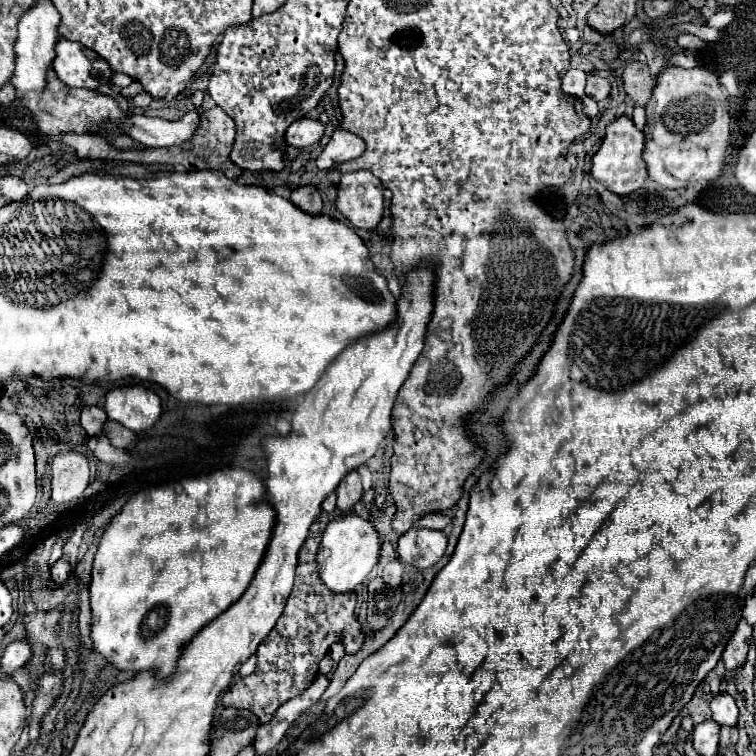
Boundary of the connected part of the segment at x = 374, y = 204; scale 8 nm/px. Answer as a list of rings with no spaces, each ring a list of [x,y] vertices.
[[[368,170],[342,174],[336,208],[358,228],[374,228],[384,212],[384,186]]]

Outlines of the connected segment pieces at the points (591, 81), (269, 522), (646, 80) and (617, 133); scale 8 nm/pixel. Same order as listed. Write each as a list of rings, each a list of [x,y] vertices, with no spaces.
[[[588,74],[588,82],[586,82],[586,94],[590,98],[594,98],[596,102],[604,100],[610,94],[610,82],[598,74]]]
[[[220,468],[204,476],[194,476],[194,478],[184,478],[180,484],[174,486],[156,486],[142,490],[138,494],[131,496],[130,500],[124,504],[122,512],[112,520],[112,524],[104,530],[98,552],[92,562],[92,582],[88,586],[90,592],[90,610],[92,610],[92,622],[90,622],[90,638],[94,644],[94,650],[100,652],[114,668],[118,670],[134,670],[134,672],[154,672],[158,678],[166,678],[174,672],[178,664],[178,656],[182,654],[182,648],[186,642],[190,642],[208,622],[212,622],[218,614],[222,614],[226,608],[230,608],[242,592],[248,588],[262,556],[268,546],[272,528],[274,528],[274,510],[268,500],[264,482],[252,474],[250,470],[244,468]]]
[[[630,62],[630,64],[626,64],[626,68],[622,72],[622,84],[624,84],[624,90],[636,100],[636,104],[646,106],[656,80],[650,76],[646,64]]]
[[[624,114],[606,126],[606,136],[604,136],[598,152],[592,156],[590,174],[594,176],[594,180],[598,180],[610,192],[628,196],[630,192],[638,190],[644,184],[644,180],[648,178],[646,164],[640,158],[642,148],[644,148],[644,134],[636,128],[634,120]]]

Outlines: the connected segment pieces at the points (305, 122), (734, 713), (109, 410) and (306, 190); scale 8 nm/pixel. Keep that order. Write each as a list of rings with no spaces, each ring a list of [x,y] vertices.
[[[302,118],[296,120],[288,126],[286,130],[286,146],[294,146],[294,148],[306,148],[314,142],[318,142],[324,134],[324,124],[320,124],[314,118]]]
[[[718,694],[710,702],[712,708],[712,720],[720,726],[738,728],[738,706],[730,694]]]
[[[142,384],[118,386],[106,394],[106,414],[128,430],[142,432],[151,427],[162,415],[162,404],[156,392]]]
[[[308,184],[308,186],[298,186],[290,192],[290,200],[304,212],[310,212],[310,214],[320,214],[320,208],[322,208],[322,198],[320,198],[320,192],[314,184]]]

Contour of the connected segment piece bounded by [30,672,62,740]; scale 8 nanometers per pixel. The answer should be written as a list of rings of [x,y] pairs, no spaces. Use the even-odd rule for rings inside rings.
[[[46,672],[38,678],[38,698],[35,699],[31,710],[30,740],[36,740],[40,734],[41,723],[45,714],[54,703],[54,696],[58,696],[62,686],[62,678],[58,672]]]

